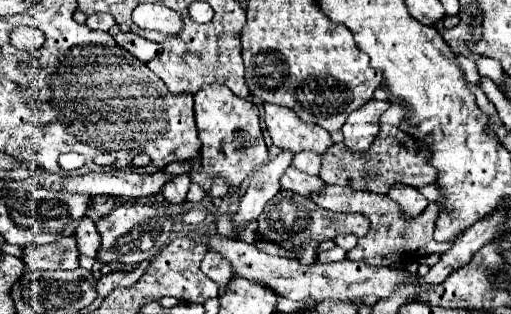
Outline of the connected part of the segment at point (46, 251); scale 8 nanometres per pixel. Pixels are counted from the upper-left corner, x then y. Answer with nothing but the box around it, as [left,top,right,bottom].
[23,236,77,270]

